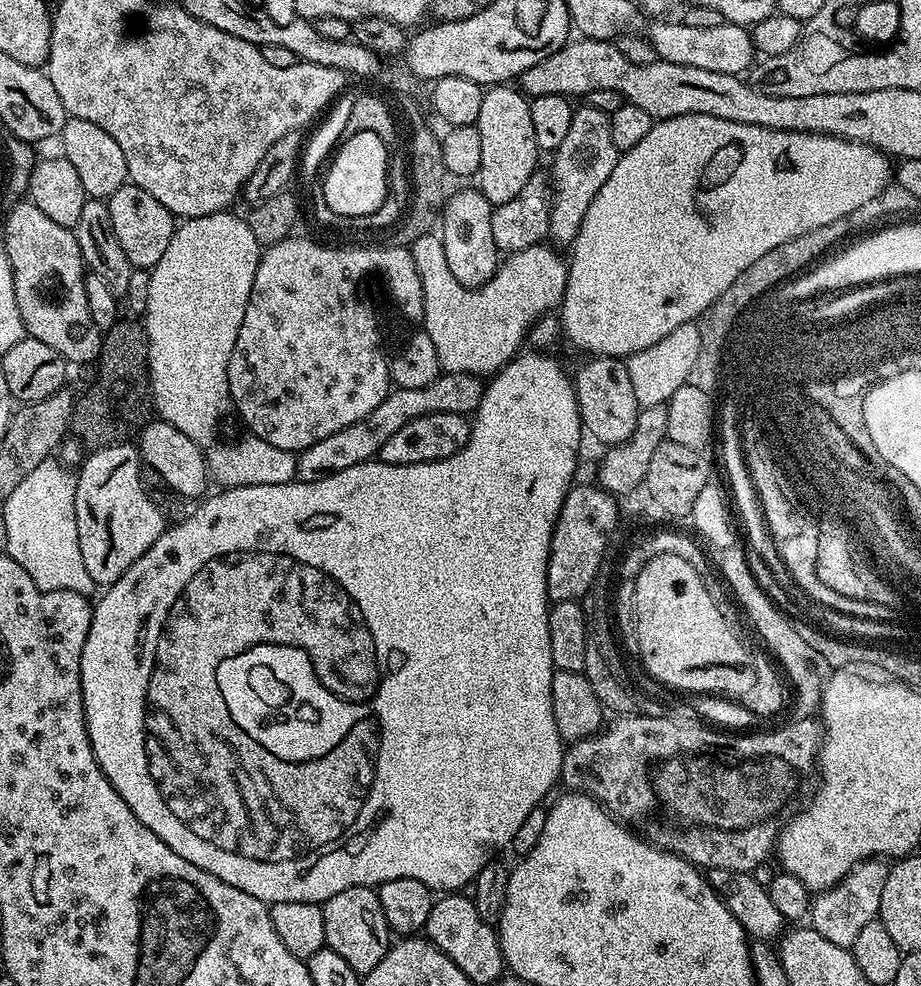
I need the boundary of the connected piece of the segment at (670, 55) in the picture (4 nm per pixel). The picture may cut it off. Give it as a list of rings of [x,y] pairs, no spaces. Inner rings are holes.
[[[664,18],[653,19],[656,21],[646,33],[646,39],[659,59],[674,62],[678,66],[698,66],[698,70],[714,70],[717,74],[731,76],[740,76],[753,67],[754,49],[749,29],[724,23],[722,26],[710,26],[701,30],[682,22],[676,21],[675,24],[672,20],[660,19]]]

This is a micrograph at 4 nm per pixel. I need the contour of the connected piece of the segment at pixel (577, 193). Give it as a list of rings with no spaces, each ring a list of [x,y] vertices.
[[[577,107],[572,113],[569,133],[566,134],[562,146],[556,148],[556,161],[552,164],[552,172],[550,171],[548,209],[548,236],[553,245],[571,246],[575,242],[578,230],[582,226],[582,218],[586,218],[586,210],[590,210],[590,202],[594,202],[606,178],[610,178],[610,170],[614,170],[618,153],[610,138],[608,118],[609,115],[600,109]]]

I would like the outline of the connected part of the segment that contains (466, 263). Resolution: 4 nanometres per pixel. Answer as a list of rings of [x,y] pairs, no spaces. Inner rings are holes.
[[[475,187],[452,192],[448,198],[451,208],[448,208],[449,237],[444,243],[446,262],[462,286],[480,288],[494,278],[496,269],[502,263],[501,253],[494,242],[494,234],[490,234],[490,218],[494,206]]]

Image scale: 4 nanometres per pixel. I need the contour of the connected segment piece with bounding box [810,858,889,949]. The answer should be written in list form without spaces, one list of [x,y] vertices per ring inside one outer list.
[[[880,858],[863,860],[857,864],[850,874],[846,874],[846,878],[842,878],[842,882],[827,888],[811,901],[810,927],[818,930],[822,938],[834,942],[834,946],[851,949],[854,938],[858,938],[862,926],[866,926],[866,922],[875,920],[880,915],[882,886],[886,886],[888,870],[889,865]]]

